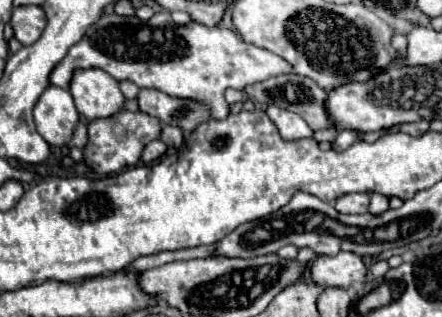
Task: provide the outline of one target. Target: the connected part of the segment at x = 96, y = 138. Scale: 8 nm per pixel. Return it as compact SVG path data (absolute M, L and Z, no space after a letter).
M121 110L109 118L97 118L89 122L89 142L83 148L83 162L97 174L107 176L107 174L115 174L121 172L125 168L131 168L139 162L141 152L145 148L145 144L149 144L151 140L159 138L161 132L161 122L141 110L137 112L129 112L129 110Z

